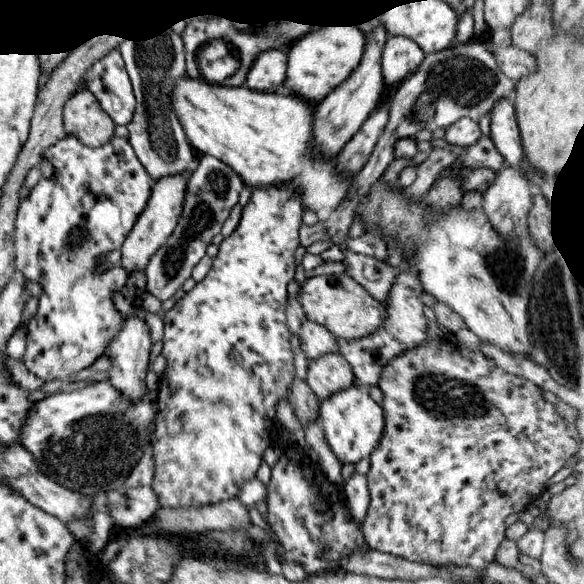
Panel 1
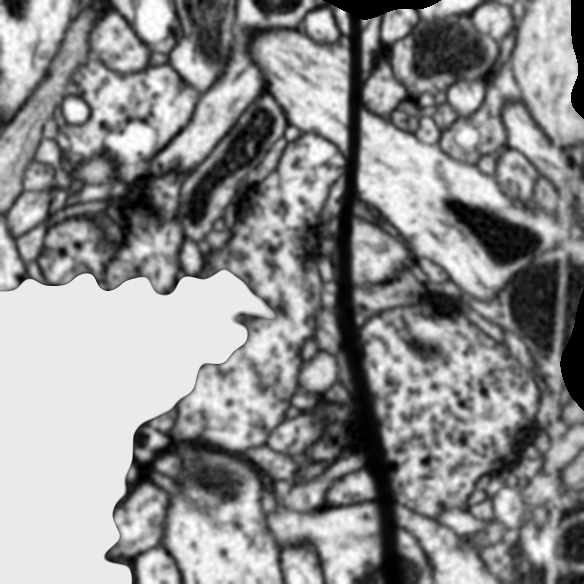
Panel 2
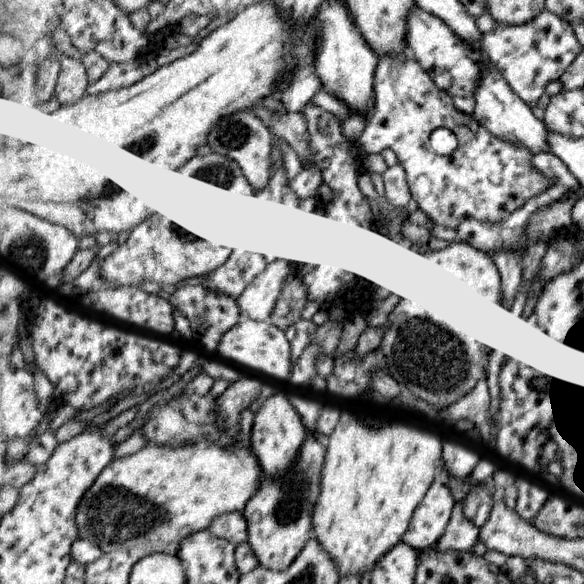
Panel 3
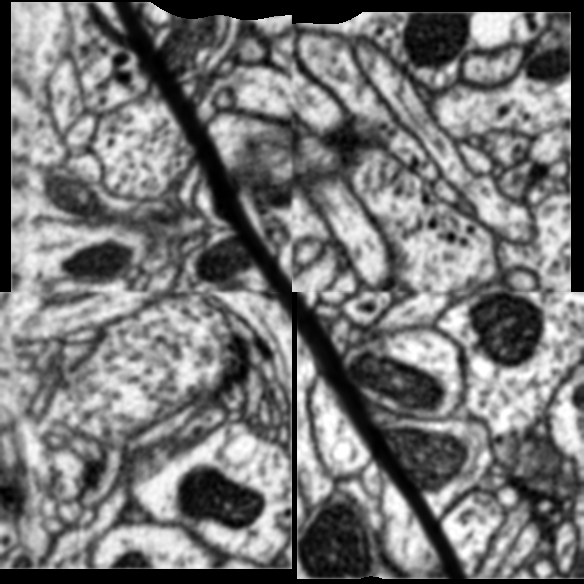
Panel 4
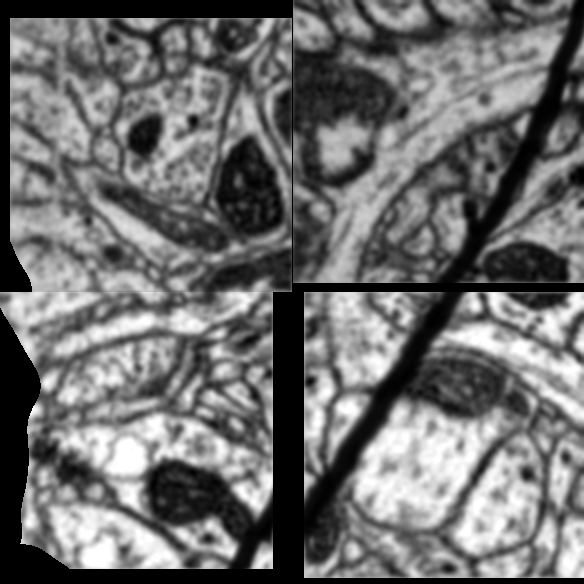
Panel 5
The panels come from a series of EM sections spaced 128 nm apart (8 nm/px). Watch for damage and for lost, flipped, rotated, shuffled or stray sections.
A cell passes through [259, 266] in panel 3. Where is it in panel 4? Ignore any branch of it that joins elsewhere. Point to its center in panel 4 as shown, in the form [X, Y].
[271, 319]

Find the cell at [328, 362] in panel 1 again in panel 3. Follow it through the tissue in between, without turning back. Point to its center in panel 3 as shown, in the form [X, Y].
[256, 303]

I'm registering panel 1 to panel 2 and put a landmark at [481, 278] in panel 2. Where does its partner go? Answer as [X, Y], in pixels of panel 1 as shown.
[494, 312]

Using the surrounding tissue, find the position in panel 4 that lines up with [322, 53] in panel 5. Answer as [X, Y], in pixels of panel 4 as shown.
[275, 98]

